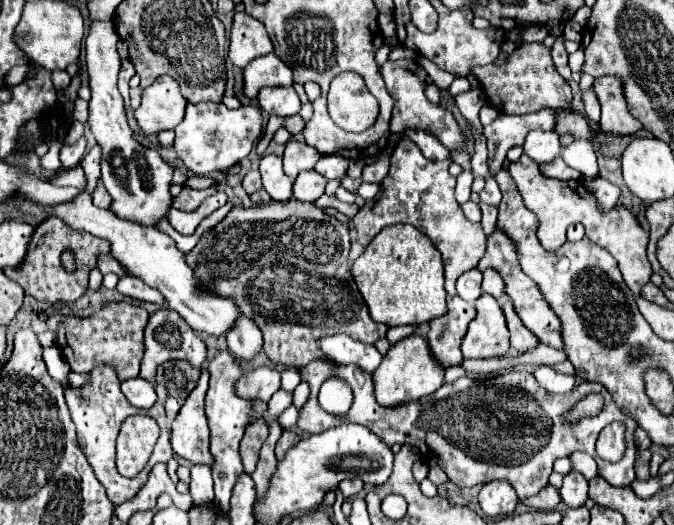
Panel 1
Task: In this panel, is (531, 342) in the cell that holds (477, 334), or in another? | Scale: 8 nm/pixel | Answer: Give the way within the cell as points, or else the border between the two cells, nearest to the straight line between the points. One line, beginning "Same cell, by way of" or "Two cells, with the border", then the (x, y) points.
Two cells, with the border (498, 299), (498, 303), (500, 304), (501, 310), (503, 310), (503, 314), (506, 318), (508, 331), (510, 332), (511, 348)

